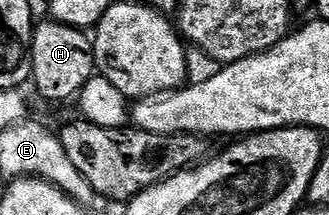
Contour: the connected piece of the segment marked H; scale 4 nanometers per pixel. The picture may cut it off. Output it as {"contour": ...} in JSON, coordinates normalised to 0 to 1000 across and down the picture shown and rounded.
{"contour":[[[158,88],[116,112],[88,209],[88,293],[97,391],[112,391],[112,433],[149,470],[210,470],[237,447],[246,409],[289,349],[283,195],[267,149],[176,116]]]}

